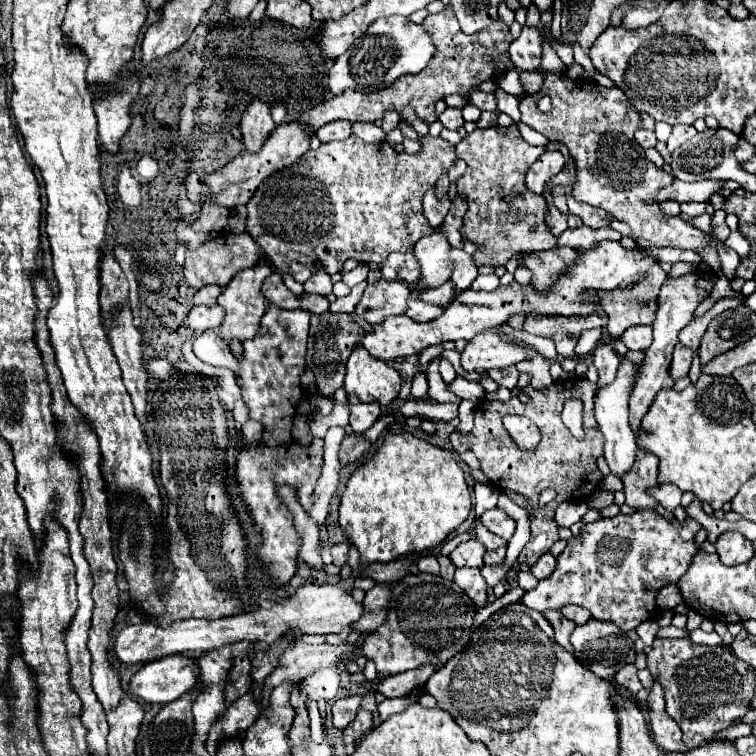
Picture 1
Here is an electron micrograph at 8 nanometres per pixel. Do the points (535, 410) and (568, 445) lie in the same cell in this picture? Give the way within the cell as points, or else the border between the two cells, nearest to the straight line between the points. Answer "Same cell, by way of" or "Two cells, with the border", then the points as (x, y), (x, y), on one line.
Same cell, by way of (546, 420), (559, 432)

